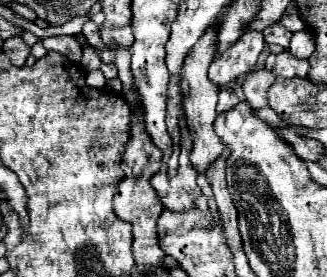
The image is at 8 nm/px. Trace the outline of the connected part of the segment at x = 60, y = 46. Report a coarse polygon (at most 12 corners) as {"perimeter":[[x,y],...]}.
{"perimeter":[[49,37],[45,49],[81,61],[83,49],[75,37]]}

